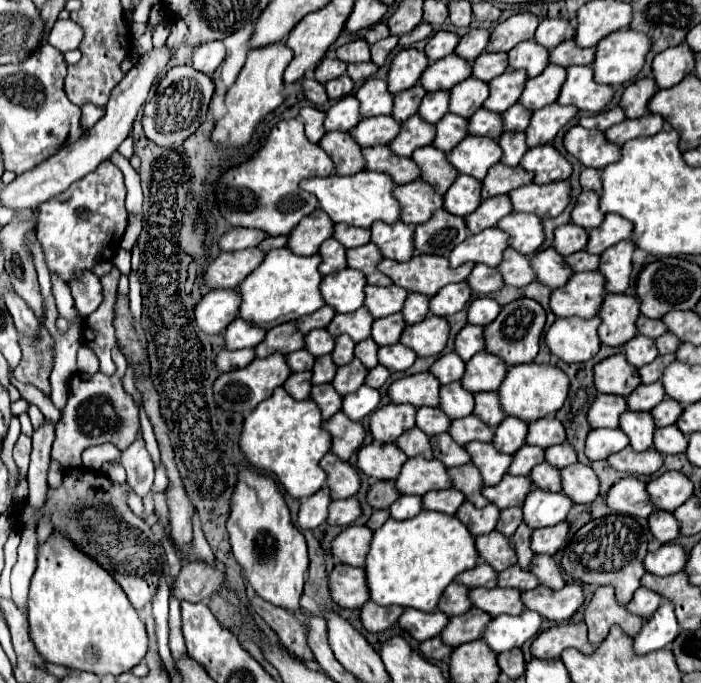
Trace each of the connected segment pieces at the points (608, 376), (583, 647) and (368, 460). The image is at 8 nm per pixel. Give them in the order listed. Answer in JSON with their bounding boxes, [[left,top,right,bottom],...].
[[594,354,640,396],[530,622,596,658],[356,442,406,480]]

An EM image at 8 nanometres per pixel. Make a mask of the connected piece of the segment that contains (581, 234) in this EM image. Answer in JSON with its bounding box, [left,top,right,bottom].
[552,224,588,256]

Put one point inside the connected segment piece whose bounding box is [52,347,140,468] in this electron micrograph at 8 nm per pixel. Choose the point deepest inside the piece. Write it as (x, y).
(99, 410)

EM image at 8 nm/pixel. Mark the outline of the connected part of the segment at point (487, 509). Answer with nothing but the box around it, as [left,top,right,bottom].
[456,502,500,536]

